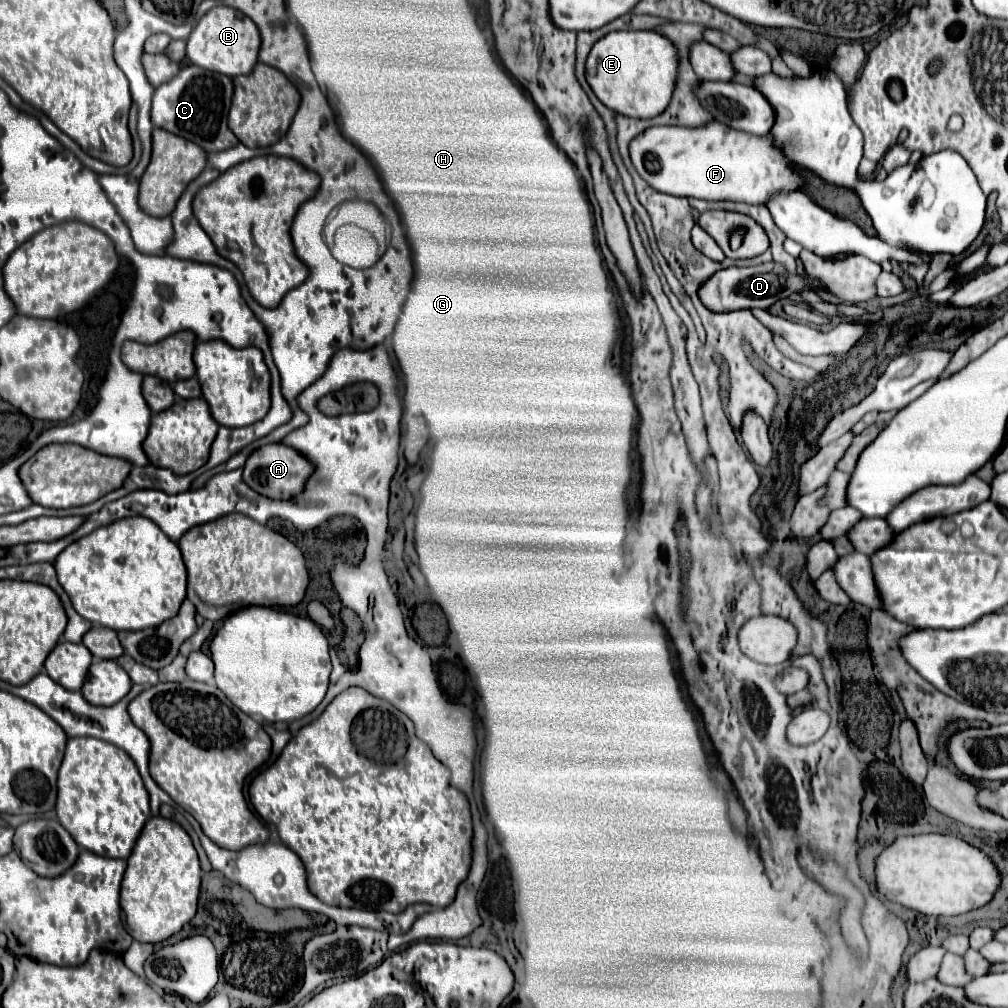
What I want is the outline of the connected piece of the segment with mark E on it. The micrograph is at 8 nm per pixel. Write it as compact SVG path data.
M622 30L600 38L586 62L586 80L610 110L630 118L654 118L672 100L678 72L678 50L656 30Z

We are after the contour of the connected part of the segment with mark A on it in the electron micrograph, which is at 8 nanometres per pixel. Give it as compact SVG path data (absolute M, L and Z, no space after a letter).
M266 444L258 450L254 450L244 466L244 482L258 494L272 498L272 500L290 500L304 492L306 482L310 480L314 472L312 462L308 462L306 456L302 456L298 450L286 446L286 444Z

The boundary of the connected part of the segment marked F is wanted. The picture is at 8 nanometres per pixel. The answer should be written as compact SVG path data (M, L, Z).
M718 120L698 128L648 128L630 142L630 158L654 190L708 202L730 200L764 206L776 192L796 192L806 186L806 178L794 170L794 162L780 152L770 134L752 136Z

